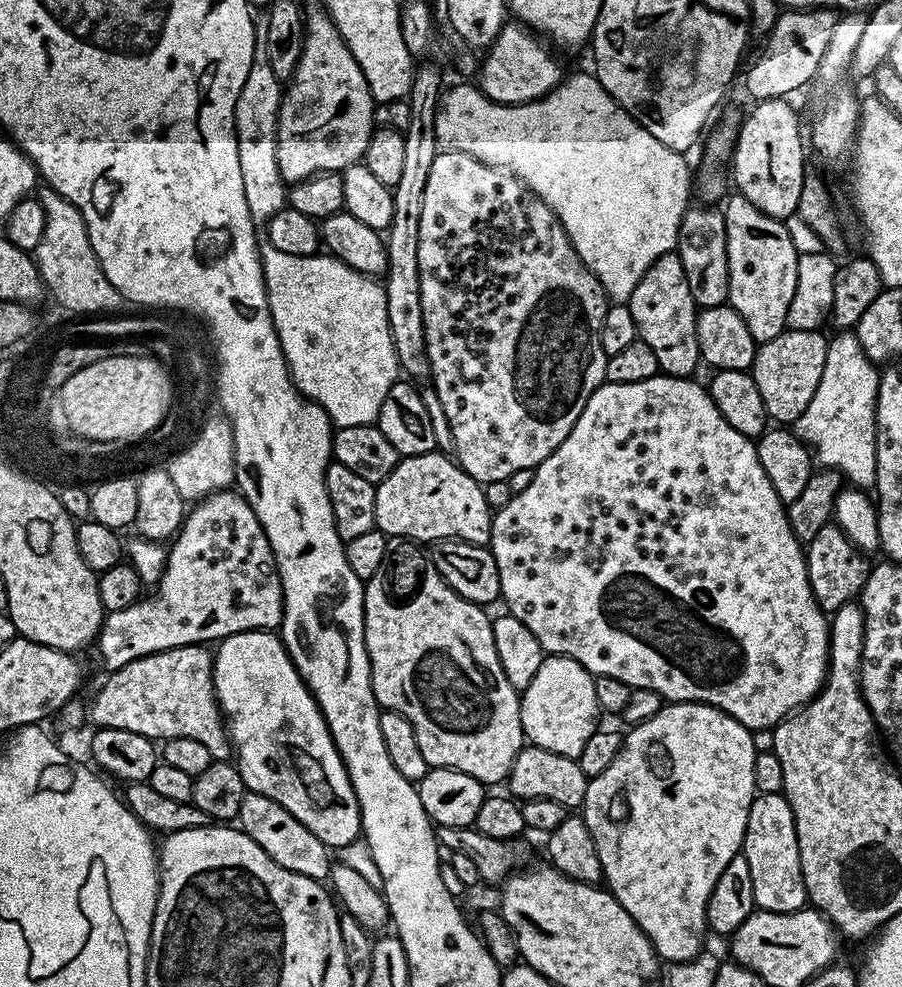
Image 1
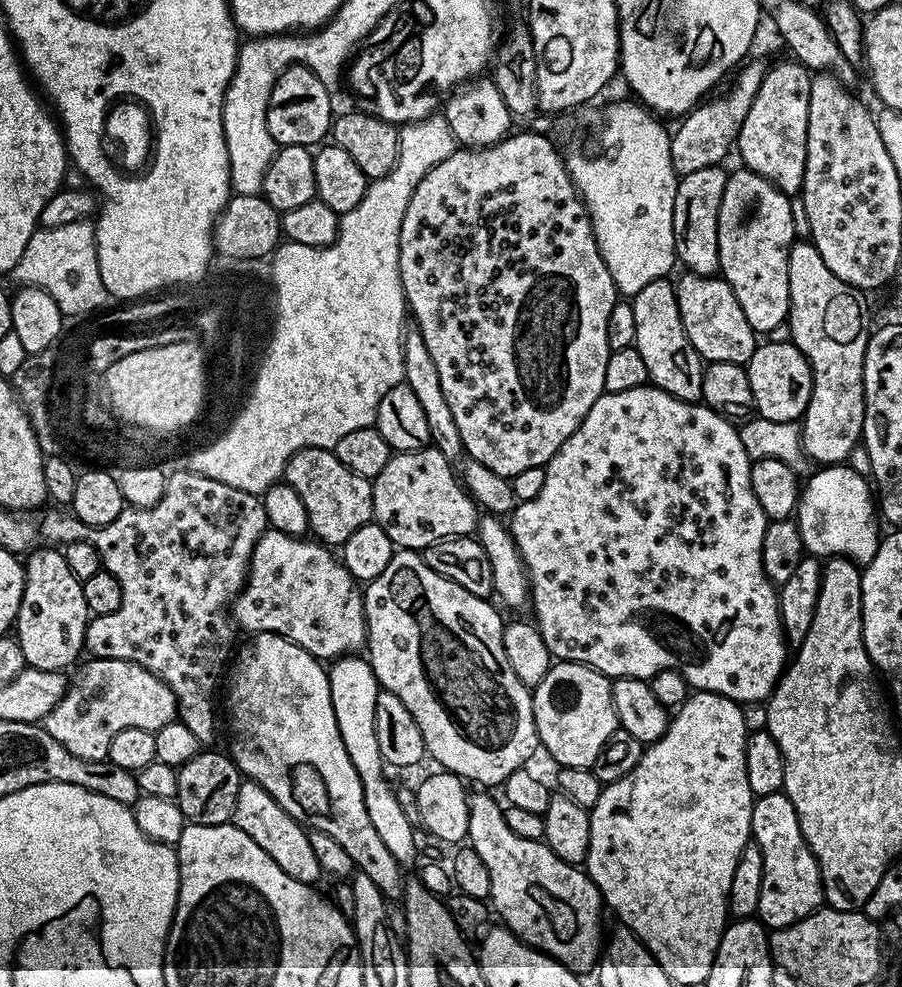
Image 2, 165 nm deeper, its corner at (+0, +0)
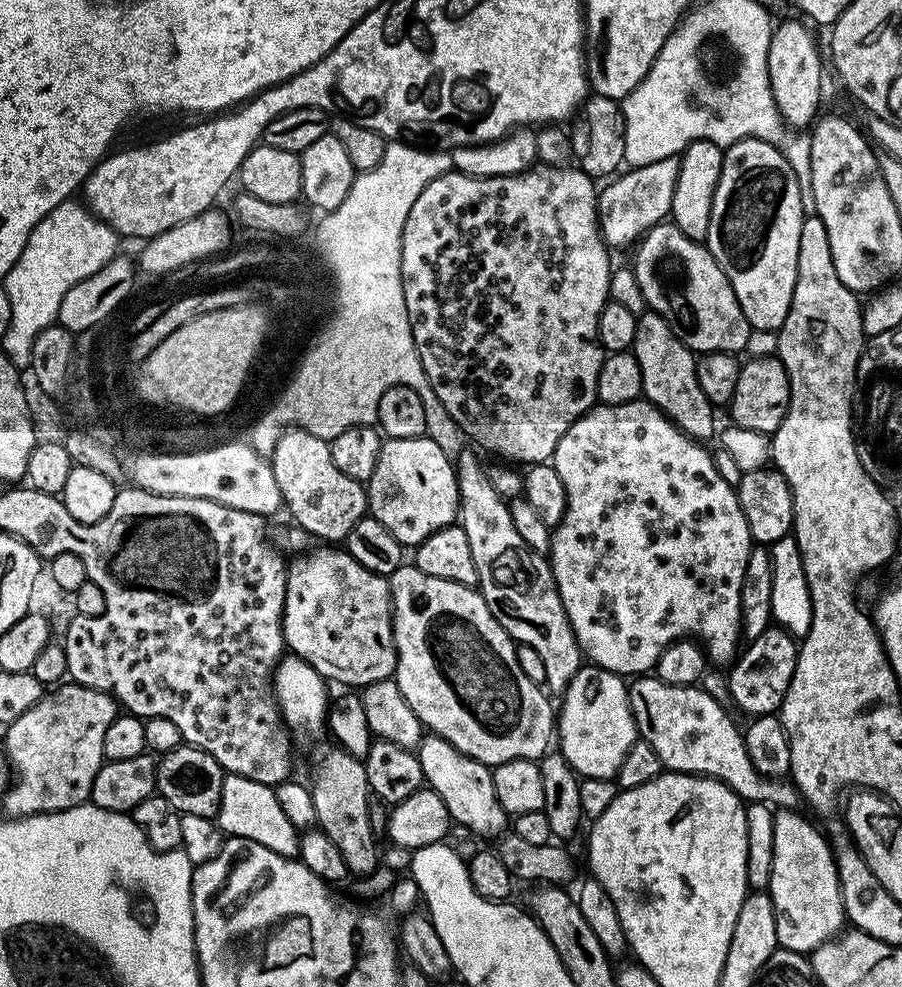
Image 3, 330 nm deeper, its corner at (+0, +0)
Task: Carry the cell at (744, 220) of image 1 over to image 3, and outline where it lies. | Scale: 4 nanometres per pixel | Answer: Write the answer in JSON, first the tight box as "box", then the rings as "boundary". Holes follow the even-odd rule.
{"box":[706,138,804,331],"boundary":[[[758,138],[739,140],[724,148],[722,174],[718,178],[718,190],[714,190],[706,247],[714,262],[718,262],[722,274],[726,274],[751,329],[777,331],[786,322],[798,278],[798,237],[802,234],[804,218],[798,178],[779,148]]]}

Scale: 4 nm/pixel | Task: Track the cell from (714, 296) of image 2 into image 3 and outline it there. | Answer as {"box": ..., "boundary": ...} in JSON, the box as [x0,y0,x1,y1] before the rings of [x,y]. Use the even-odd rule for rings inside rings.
{"box":[636,222,752,354],"boundary":[[[661,222],[654,225],[644,233],[636,250],[636,284],[644,295],[647,307],[665,320],[674,330],[674,334],[693,353],[730,352],[740,354],[745,351],[747,339],[750,338],[752,329],[748,320],[742,314],[742,306],[738,306],[738,298],[718,262],[708,252],[707,247],[699,240],[686,238],[682,230],[671,222]]]}

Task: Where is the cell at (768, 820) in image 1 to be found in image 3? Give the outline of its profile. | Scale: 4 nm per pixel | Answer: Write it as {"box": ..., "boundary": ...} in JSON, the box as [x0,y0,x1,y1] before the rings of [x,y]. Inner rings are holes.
{"box":[766,810,846,954],"boundary":[[[780,810],[774,815],[774,866],[770,874],[770,882],[766,889],[769,896],[772,898],[772,905],[776,911],[776,942],[779,947],[789,948],[791,952],[802,952],[810,954],[818,946],[822,946],[834,936],[839,936],[846,924],[844,914],[844,903],[842,902],[842,890],[838,882],[838,870],[836,869],[836,858],[832,855],[832,845],[826,839],[825,833],[820,832],[807,820],[804,816],[799,816],[801,813],[796,810]]]}

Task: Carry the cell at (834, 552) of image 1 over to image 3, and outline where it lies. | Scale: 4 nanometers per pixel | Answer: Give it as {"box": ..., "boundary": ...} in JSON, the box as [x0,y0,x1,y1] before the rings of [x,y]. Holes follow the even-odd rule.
{"box":[728,626,798,717],"boundary":[[[770,626],[756,640],[747,645],[748,649],[741,651],[731,665],[732,673],[728,676],[728,692],[732,700],[745,712],[745,717],[770,716],[779,709],[781,702],[786,698],[786,690],[790,686],[790,678],[794,678],[794,666],[798,651],[797,637],[779,626]]]}

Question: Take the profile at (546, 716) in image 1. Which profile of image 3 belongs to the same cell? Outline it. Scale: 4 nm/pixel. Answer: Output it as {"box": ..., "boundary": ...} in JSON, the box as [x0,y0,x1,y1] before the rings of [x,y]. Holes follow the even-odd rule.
{"box":[554,666,638,779],"boundary":[[[581,666],[578,674],[570,678],[570,686],[566,686],[564,695],[559,701],[558,719],[554,728],[558,733],[558,751],[566,758],[566,762],[570,762],[577,777],[613,779],[618,766],[622,766],[622,758],[626,758],[626,750],[630,750],[632,743],[638,739],[636,723],[628,701],[628,684],[625,677],[605,668]]]}

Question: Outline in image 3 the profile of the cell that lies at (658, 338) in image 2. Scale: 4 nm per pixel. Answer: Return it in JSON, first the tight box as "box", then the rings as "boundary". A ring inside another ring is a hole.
{"box":[630,310,718,442],"boundary":[[[648,310],[645,313],[645,316],[641,315],[636,321],[636,333],[630,349],[642,370],[643,399],[647,400],[649,404],[653,404],[663,416],[668,417],[676,427],[681,428],[693,440],[708,442],[711,436],[713,439],[718,425],[716,426],[716,416],[712,413],[715,412],[713,404],[706,398],[706,394],[702,394],[702,386],[698,386],[698,374],[696,373],[697,357],[692,349],[687,348],[678,339],[674,334],[674,330],[670,330],[668,323],[657,312]]]}

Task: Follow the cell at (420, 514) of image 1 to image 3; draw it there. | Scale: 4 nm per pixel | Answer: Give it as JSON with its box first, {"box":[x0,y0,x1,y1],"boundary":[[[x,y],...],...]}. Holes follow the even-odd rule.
{"box":[366,434,460,546],"boundary":[[[425,434],[412,438],[385,439],[380,446],[378,466],[366,481],[368,511],[402,546],[421,544],[430,534],[457,523],[460,495],[453,461]]]}

